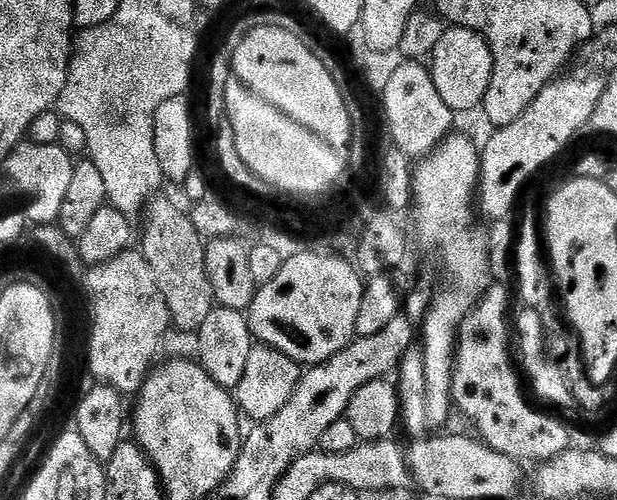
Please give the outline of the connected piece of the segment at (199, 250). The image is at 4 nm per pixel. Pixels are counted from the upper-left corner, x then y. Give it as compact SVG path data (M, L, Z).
M162 197L151 198L144 207L140 252L144 260L148 260L148 268L152 268L156 288L160 288L160 296L164 296L171 323L194 332L216 307L212 286L206 276L206 242L196 232L189 213L185 209L177 210Z

